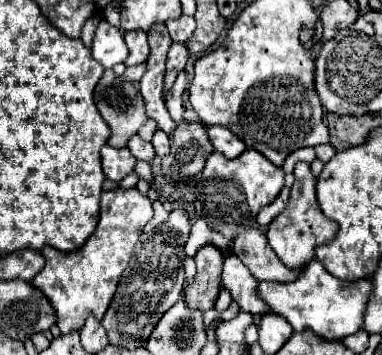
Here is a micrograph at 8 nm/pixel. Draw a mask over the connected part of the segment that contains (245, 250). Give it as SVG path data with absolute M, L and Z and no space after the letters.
M247 228L237 236L231 250L261 282L291 282L303 272L301 268L285 266L269 246L265 232L259 228Z

